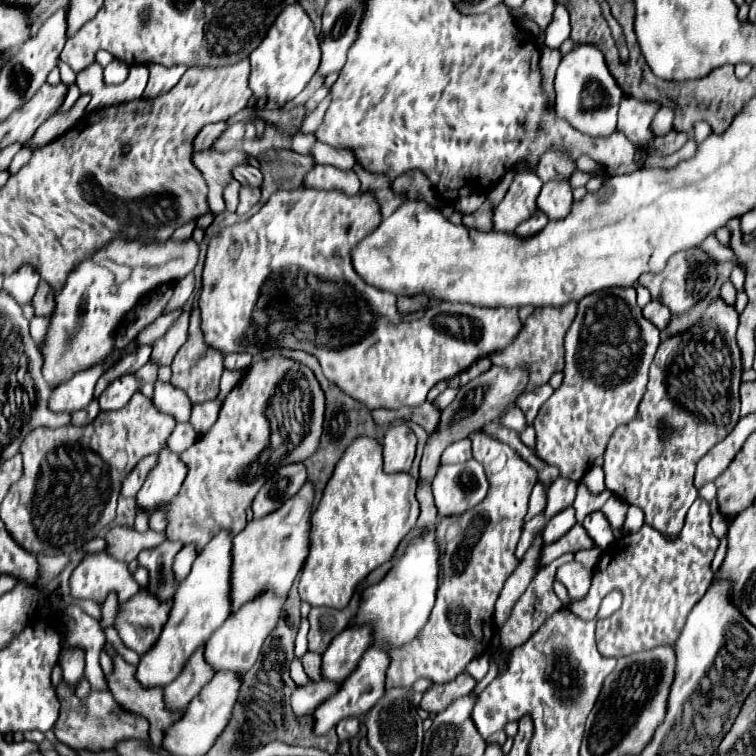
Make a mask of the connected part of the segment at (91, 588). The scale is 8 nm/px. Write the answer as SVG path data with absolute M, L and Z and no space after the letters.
M103 552L85 556L85 560L73 570L69 588L73 600L93 600L97 604L103 604L111 592L117 594L119 604L125 604L137 594L137 582L127 564L113 560Z

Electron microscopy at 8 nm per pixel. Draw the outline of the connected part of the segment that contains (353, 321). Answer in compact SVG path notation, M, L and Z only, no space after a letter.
M309 188L277 190L251 218L247 218L239 224L233 224L229 228L223 228L209 242L207 260L205 260L205 268L203 268L203 292L199 296L201 328L205 334L205 342L223 354L229 354L229 352L257 354L265 348L293 348L293 350L305 350L309 354L315 354L321 362L323 374L331 382L335 382L349 396L363 402L369 410L375 410L375 408L419 406L427 398L427 392L431 390L433 384L461 374L475 360L479 360L483 356L491 356L491 354L507 348L507 344L511 344L517 338L519 330L523 328L517 308L507 310L507 308L481 308L481 306L467 306L467 304L433 302L427 308L407 314L405 318L399 320L399 314L395 308L395 294L387 294L385 290L375 290L375 286L367 286L367 282L363 282L363 278L359 278L359 274L355 274L355 268L351 266L351 250L363 238L367 238L367 234L371 234L371 230L375 230L375 226L379 226L379 220L381 220L381 206L379 206L375 194L369 190L361 190L353 196L347 196L341 190L331 190L331 192L319 192L319 190L309 190Z

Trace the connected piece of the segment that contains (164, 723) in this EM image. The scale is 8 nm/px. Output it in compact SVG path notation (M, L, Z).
M121 656L113 658L115 672L111 678L107 678L107 684L111 688L113 698L117 700L119 706L123 706L129 712L141 714L143 718L149 720L151 730L149 738L159 748L163 732L181 718L177 712L169 712L163 704L163 688L143 688L135 680L135 666L127 664Z

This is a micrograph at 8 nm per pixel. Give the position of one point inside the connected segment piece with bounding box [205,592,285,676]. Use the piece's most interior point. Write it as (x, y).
(236, 645)

